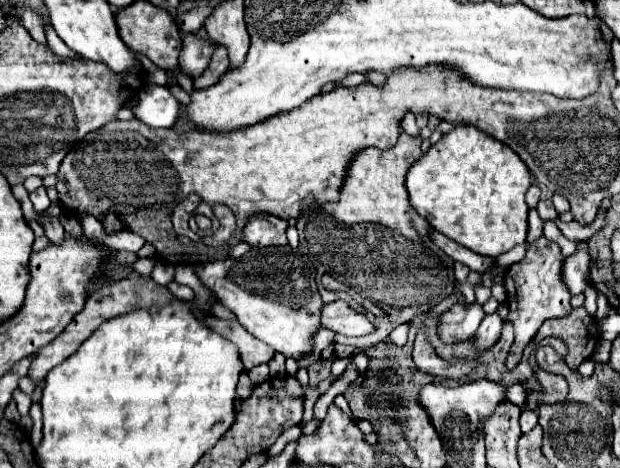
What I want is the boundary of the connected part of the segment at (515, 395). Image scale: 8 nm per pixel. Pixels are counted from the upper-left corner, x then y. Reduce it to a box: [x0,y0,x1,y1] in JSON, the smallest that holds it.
[506,383,526,409]

